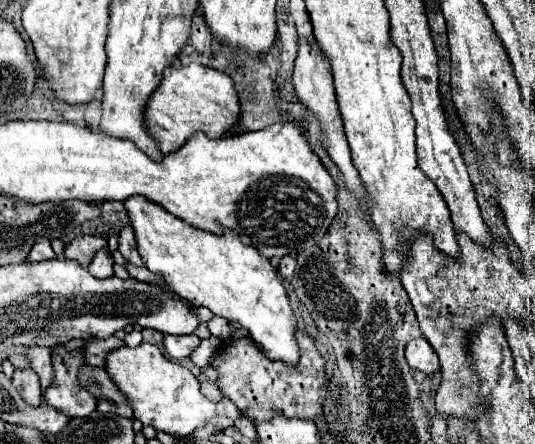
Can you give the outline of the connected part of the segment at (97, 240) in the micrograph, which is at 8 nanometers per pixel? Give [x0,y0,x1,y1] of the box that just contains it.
[64,236,106,266]

